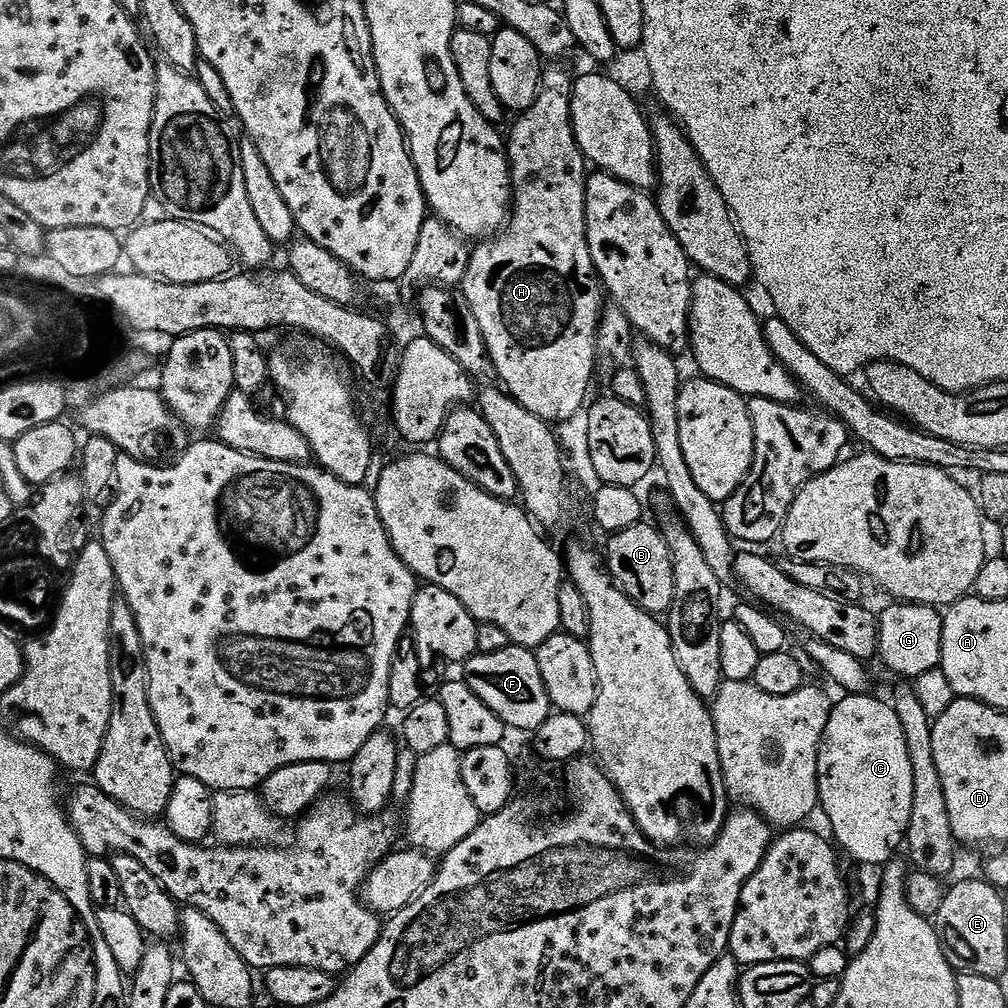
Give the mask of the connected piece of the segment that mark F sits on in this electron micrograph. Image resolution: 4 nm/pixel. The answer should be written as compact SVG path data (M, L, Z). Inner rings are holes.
M510 646L497 652L482 652L471 656L462 671L470 690L474 690L474 694L478 694L478 698L482 698L509 729L535 734L538 726L542 726L554 711L546 694L546 682L542 682L542 672L538 670L535 651Z

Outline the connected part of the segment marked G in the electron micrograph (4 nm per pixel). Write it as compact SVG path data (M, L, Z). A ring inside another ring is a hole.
M889 603L889 608L879 613L880 643L878 660L900 676L915 678L930 670L939 668L942 654L942 626L944 618L941 609L925 604Z

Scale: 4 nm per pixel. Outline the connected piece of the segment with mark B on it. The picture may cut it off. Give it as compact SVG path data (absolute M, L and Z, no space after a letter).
M641 522L630 526L627 530L611 533L608 540L608 556L606 552L606 567L608 575L614 583L642 610L653 614L666 614L672 609L674 602L674 562L670 558L670 546L666 546L666 538L655 523Z

